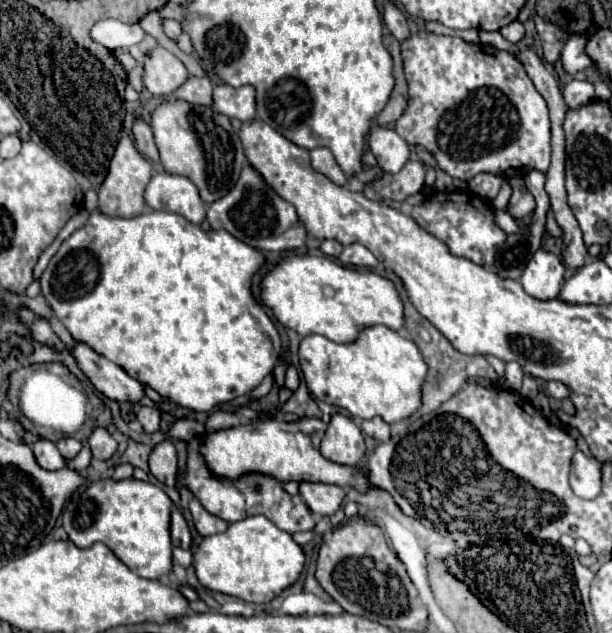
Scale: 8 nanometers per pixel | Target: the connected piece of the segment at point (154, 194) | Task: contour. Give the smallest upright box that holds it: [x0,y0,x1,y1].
[145,173,205,225]

